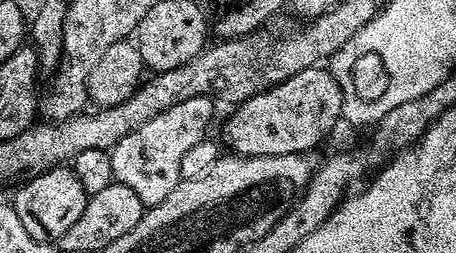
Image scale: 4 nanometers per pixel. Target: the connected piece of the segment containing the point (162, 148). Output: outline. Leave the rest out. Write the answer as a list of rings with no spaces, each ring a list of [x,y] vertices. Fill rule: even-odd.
[[[209,97],[184,99],[184,103],[168,107],[168,111],[156,115],[156,119],[148,119],[144,127],[136,127],[136,131],[124,135],[124,139],[109,150],[114,181],[134,191],[143,206],[156,207],[167,201],[182,181],[180,163],[184,154],[207,136],[206,128],[214,117],[214,105]]]

